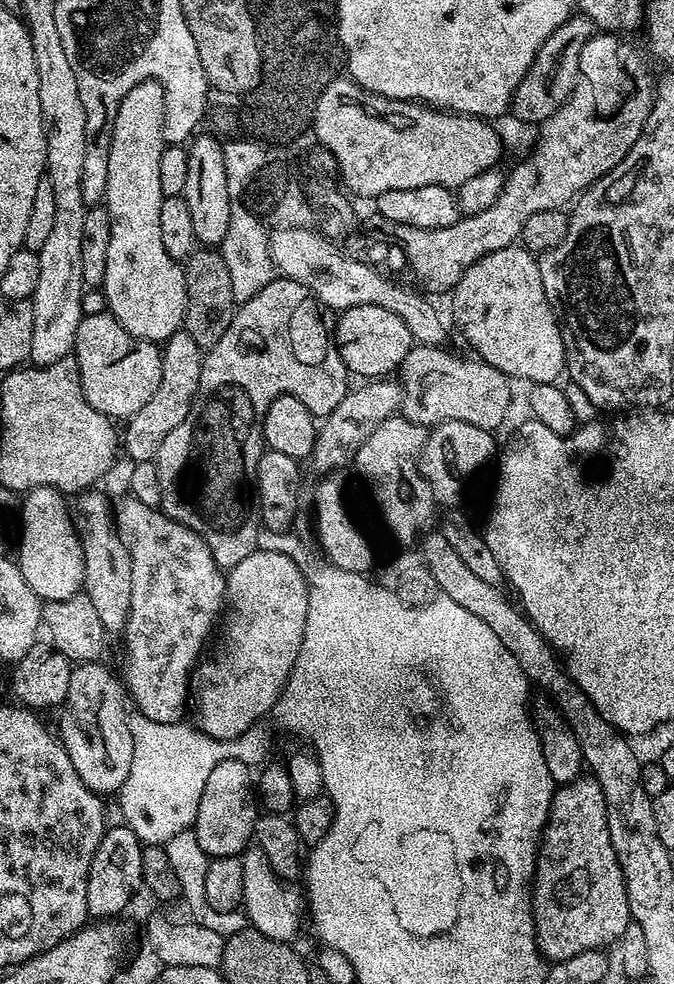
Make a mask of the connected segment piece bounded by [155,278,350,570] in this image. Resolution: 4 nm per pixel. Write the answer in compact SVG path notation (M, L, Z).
M285 278L272 279L268 285L262 286L248 301L241 303L238 311L232 317L226 334L222 334L222 338L218 338L218 342L213 348L209 348L203 353L202 374L198 382L196 397L190 406L190 414L186 414L186 418L182 418L182 422L178 422L178 426L174 426L174 430L170 430L170 434L166 434L166 438L156 455L155 464L157 466L158 478L161 479L161 505L164 515L168 516L174 522L186 526L191 532L197 532L208 543L210 554L214 554L214 562L222 570L238 566L238 562L242 562L242 558L246 558L250 553L257 551L256 539L262 525L261 521L256 518L253 518L248 524L248 503L251 505L254 500L254 476L250 469L255 465L262 453L262 445L264 444L264 415L270 406L270 402L274 402L279 396L293 396L294 398L298 398L302 402L302 406L306 406L306 410L310 410L313 416L328 418L328 416L331 417L335 413L337 408L343 405L344 399L350 395L350 388L348 388L350 373L348 367L342 362L340 352L336 349L335 343L330 342L329 325L327 328L320 321L319 311L321 312L321 309L318 307L316 297L308 291L306 286Z

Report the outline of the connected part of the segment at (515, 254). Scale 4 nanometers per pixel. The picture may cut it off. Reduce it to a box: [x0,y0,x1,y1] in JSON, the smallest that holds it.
[451,246,566,385]

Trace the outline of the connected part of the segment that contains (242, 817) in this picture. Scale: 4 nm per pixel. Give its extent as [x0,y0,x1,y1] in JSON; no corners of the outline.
[194,760,258,858]

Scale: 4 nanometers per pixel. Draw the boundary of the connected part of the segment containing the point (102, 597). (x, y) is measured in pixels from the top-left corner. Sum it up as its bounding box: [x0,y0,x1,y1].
[75,494,132,633]

